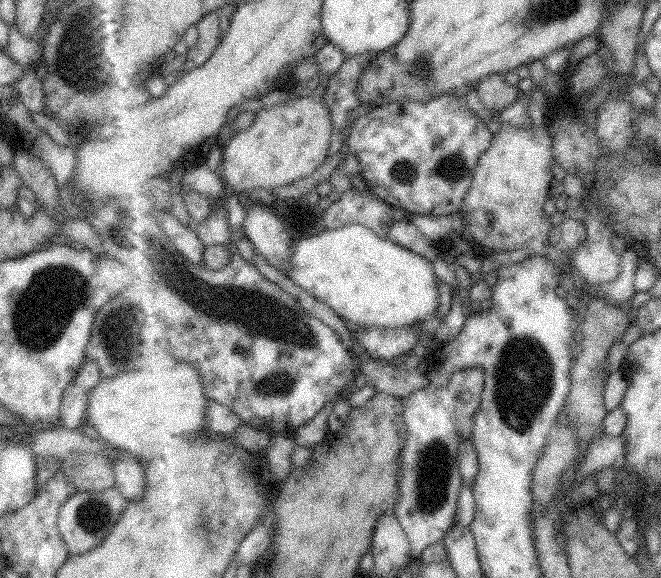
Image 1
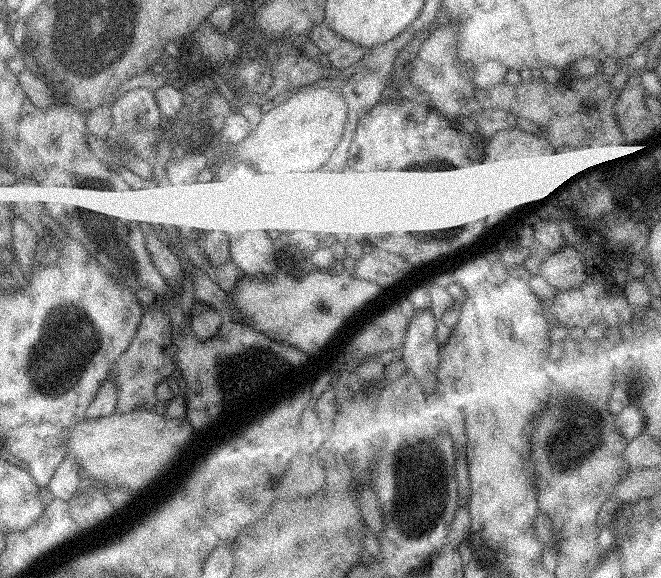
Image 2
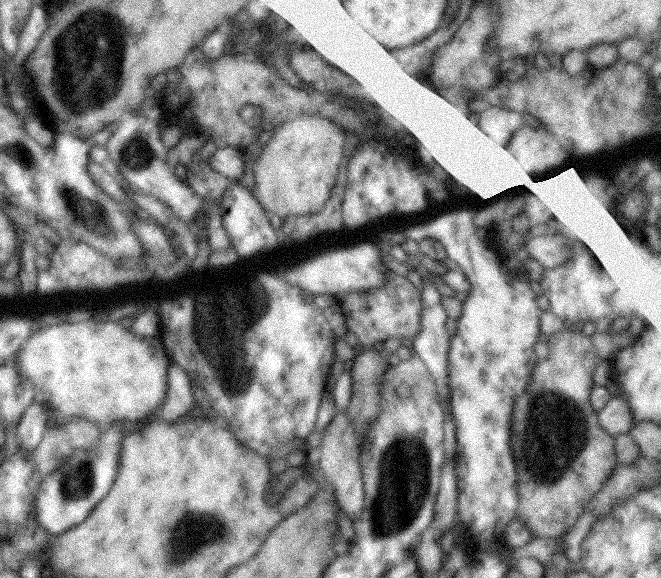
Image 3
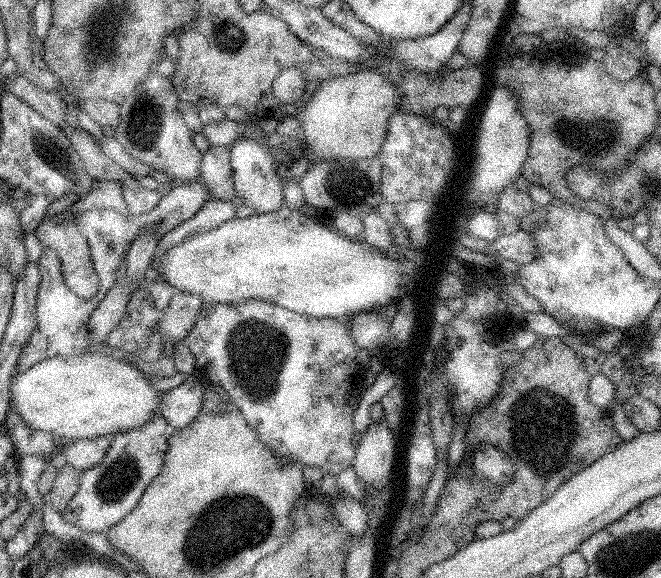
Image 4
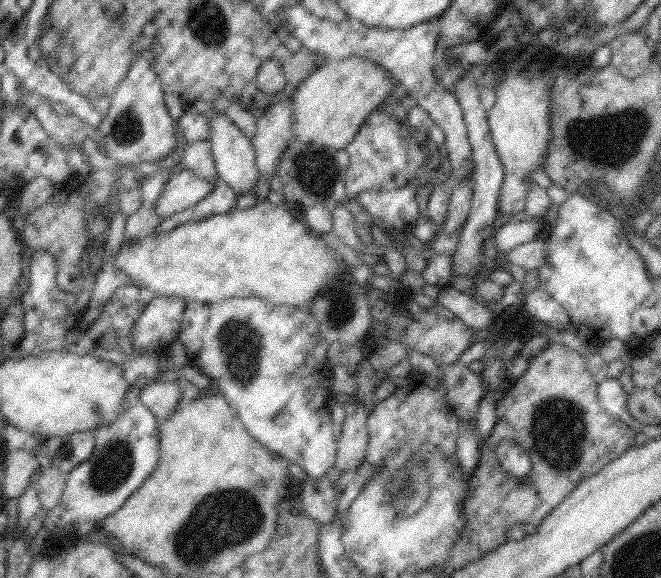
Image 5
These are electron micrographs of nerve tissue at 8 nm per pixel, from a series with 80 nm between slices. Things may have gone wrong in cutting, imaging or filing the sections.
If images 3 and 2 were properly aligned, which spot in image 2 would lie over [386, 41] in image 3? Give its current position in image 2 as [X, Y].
[371, 33]

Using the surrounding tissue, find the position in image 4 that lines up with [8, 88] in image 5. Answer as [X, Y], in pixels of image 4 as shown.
[14, 90]

